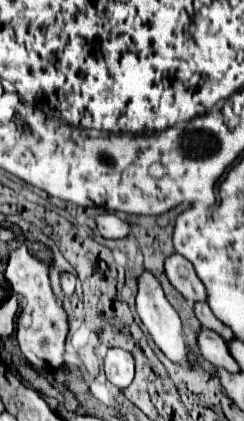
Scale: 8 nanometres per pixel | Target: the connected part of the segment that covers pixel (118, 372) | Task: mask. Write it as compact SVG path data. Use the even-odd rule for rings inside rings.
M109 349L105 357L105 375L115 387L119 389L129 387L135 375L133 355L125 349Z

